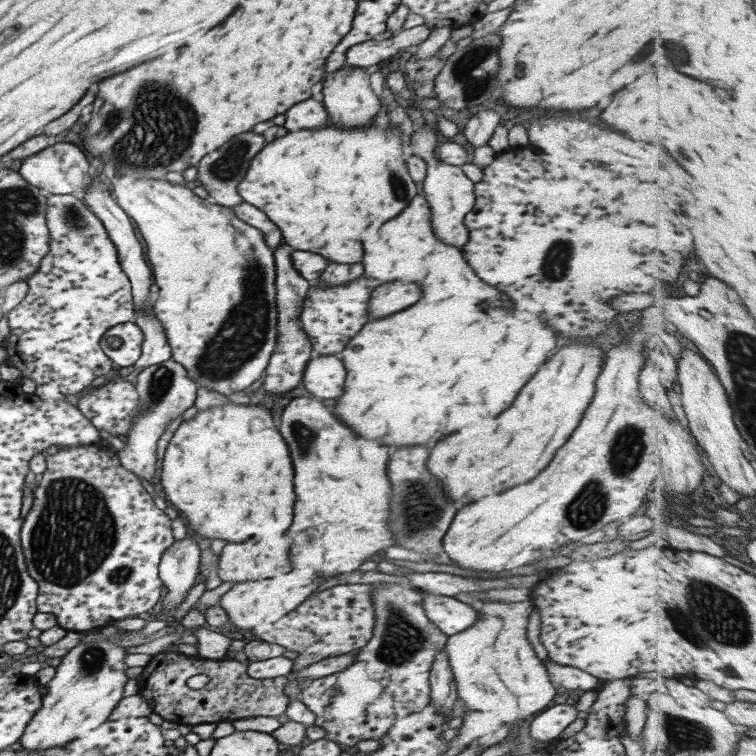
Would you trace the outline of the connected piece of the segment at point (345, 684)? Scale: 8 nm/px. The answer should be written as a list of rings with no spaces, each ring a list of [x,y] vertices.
[[[380,582],[374,584],[377,586],[377,590],[373,592],[373,605],[375,610],[375,627],[372,634],[374,637],[366,644],[362,649],[358,650],[358,656],[355,658],[355,662],[351,663],[344,670],[329,674],[327,677],[317,678],[301,690],[298,699],[302,701],[314,714],[315,724],[326,730],[326,738],[328,740],[342,744],[345,747],[354,746],[360,742],[360,740],[379,740],[382,738],[387,730],[391,729],[391,726],[399,719],[407,717],[412,713],[417,713],[422,710],[431,700],[431,688],[430,688],[430,671],[433,665],[434,659],[438,651],[446,648],[448,642],[448,636],[444,635],[439,628],[426,616],[423,609],[423,598],[425,593],[416,588],[412,588],[409,585]]]

